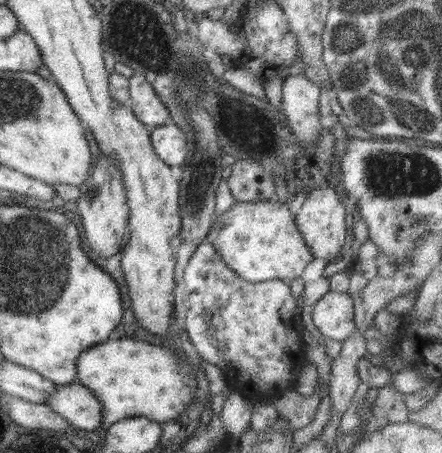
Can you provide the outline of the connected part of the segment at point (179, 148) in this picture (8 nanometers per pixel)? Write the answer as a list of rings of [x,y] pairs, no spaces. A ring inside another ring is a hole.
[[[174,123],[150,128],[150,138],[156,154],[172,166],[180,166],[190,154],[190,140],[186,140],[184,130]]]

